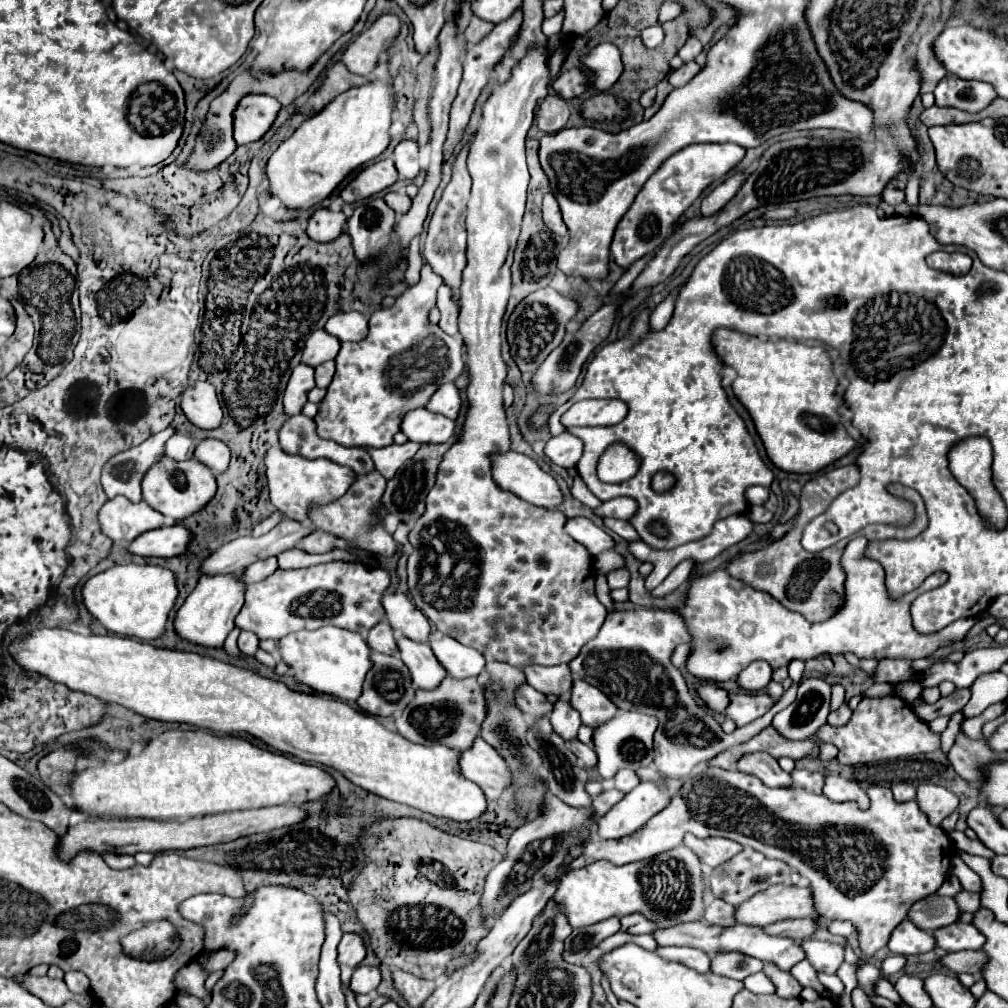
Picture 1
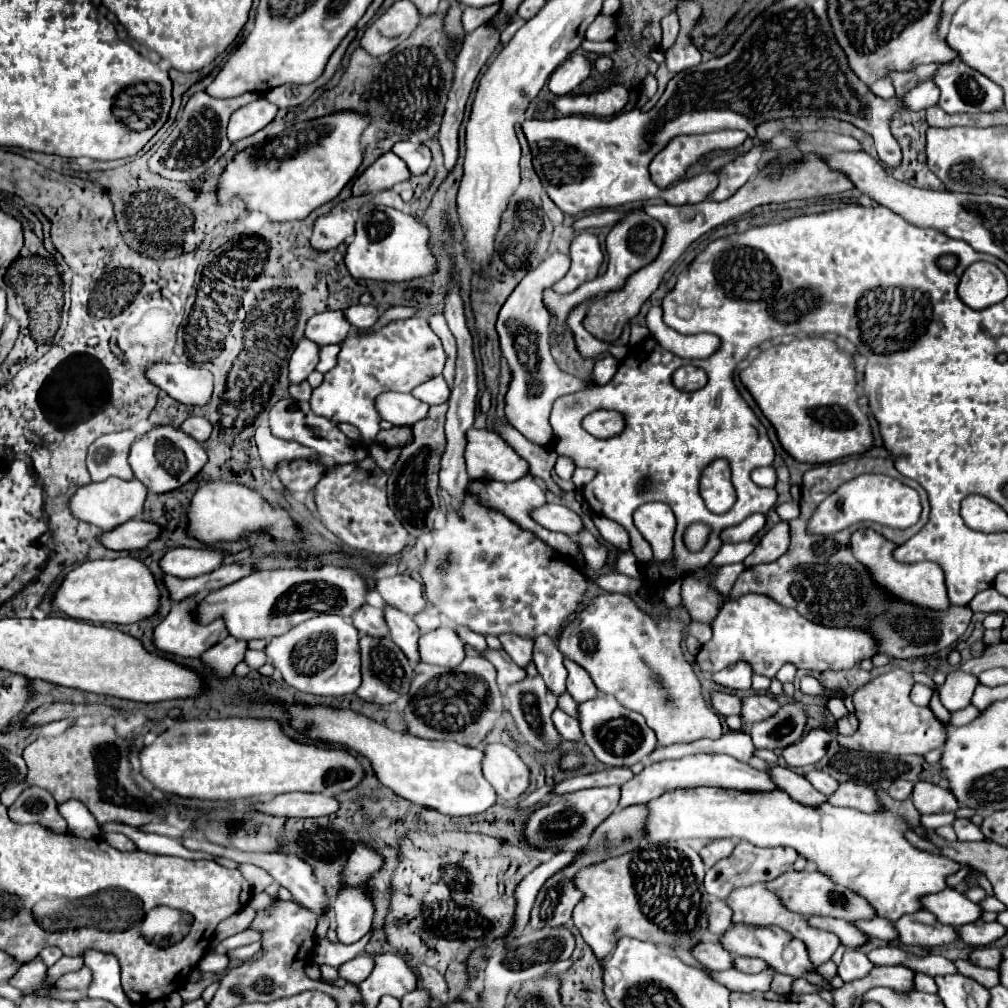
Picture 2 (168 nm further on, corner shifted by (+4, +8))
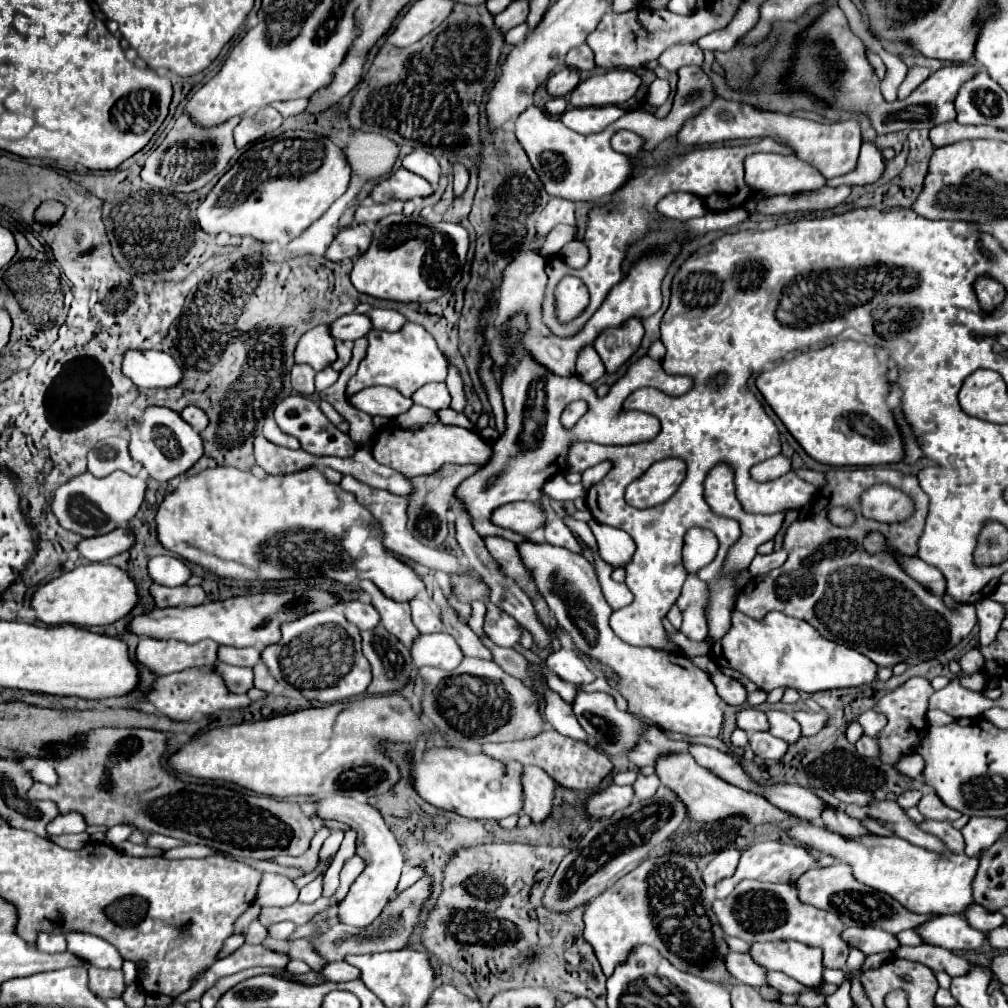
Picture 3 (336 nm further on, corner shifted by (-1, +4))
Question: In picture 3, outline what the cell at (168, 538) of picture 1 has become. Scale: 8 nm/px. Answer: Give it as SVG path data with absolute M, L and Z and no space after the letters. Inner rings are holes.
M116 528L108 534L84 538L78 544L78 552L90 560L90 562L104 562L112 556L118 556L120 552L128 552L136 544L136 538L130 528Z

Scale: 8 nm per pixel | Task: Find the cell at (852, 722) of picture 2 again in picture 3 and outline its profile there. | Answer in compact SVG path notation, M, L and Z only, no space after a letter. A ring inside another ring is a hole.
M862 736L856 744L856 750L858 750L858 754L860 756L870 756L870 758L876 758L878 756L878 746L876 746L876 740L874 738L870 738L870 736Z

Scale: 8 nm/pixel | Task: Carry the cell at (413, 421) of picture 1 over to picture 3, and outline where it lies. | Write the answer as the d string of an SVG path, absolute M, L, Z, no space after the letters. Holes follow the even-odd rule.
M388 386L364 388L350 398L350 404L370 416L384 416L390 420L398 418L414 406L412 398L406 398Z

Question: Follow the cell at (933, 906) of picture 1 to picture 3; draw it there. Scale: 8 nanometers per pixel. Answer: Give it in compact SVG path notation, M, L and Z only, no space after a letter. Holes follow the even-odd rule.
M970 904L970 908L964 908L962 916L972 924L972 928L980 932L990 932L1006 922L1006 918L1000 912L988 912L986 908L980 908L980 904Z

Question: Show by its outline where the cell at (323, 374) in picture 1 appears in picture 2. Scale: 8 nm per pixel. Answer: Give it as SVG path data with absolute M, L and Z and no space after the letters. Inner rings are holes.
M329 344L329 346L321 346L321 360L317 364L319 372L329 372L331 368L337 366L337 354L339 354L341 346L339 344Z

